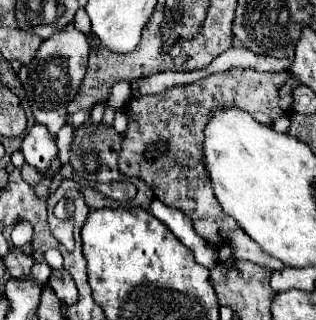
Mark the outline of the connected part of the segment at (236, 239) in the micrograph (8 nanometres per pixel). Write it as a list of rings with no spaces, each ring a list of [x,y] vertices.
[[[236,228],[236,230],[232,232],[230,248],[232,248],[232,252],[234,252],[240,260],[256,262],[258,266],[264,266],[264,268],[268,268],[268,270],[272,270],[272,272],[286,268],[286,264],[282,264],[280,260],[272,260],[270,254],[266,254],[256,242],[252,242],[240,228]]]

